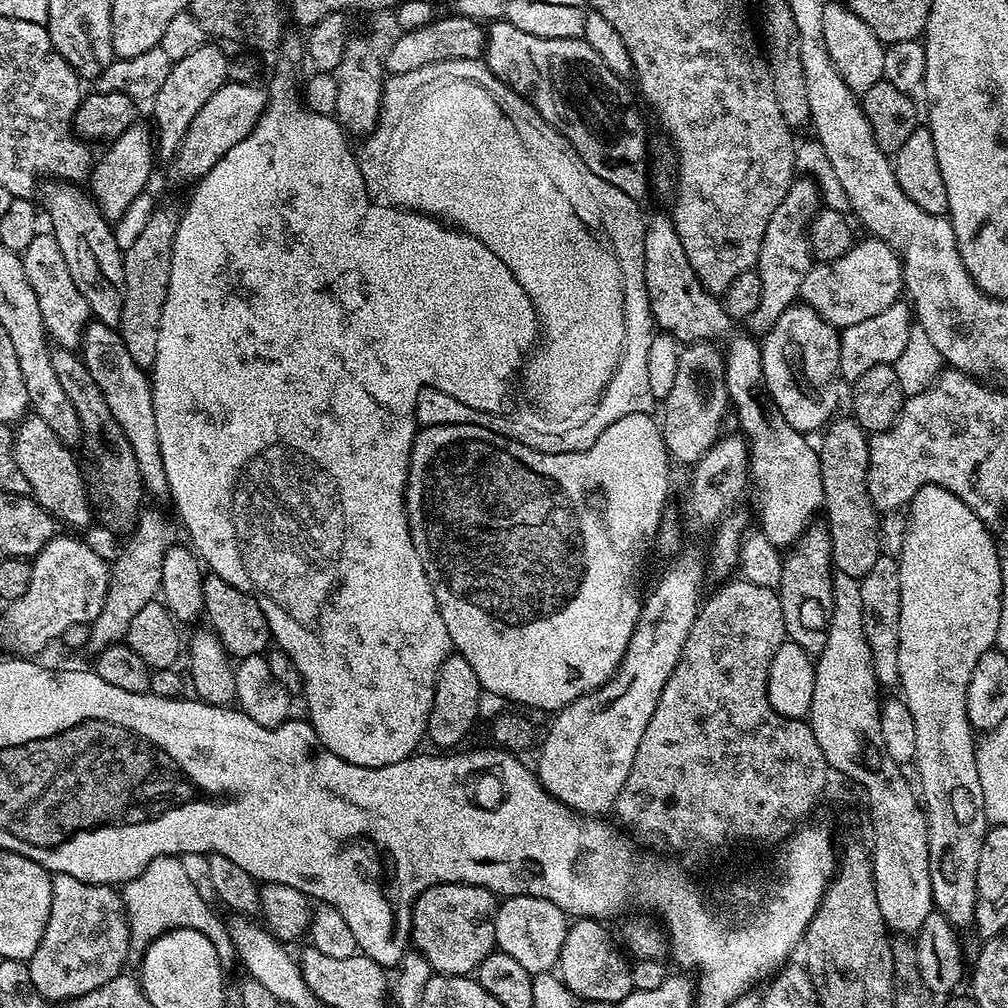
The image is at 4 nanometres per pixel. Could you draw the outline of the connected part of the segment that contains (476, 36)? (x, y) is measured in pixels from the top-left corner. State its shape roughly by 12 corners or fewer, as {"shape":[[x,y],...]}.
{"shape":[[437,15],[383,53],[391,74],[443,60],[480,60],[485,25]]}

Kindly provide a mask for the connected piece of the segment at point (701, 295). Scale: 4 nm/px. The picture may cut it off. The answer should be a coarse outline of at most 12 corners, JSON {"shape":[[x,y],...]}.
{"shape":[[671,215],[644,226],[655,327],[712,342],[734,322],[698,282]]}

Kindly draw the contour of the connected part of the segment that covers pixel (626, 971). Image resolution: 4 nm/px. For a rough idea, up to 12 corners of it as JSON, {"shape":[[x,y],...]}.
{"shape":[[576,918],[558,975],[581,1001],[627,1000],[632,964],[599,920]]}

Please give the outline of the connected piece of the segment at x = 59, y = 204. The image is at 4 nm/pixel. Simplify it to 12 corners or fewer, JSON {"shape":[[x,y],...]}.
{"shape":[[43,185],[50,235],[89,313],[122,318],[124,253],[99,203]]}

